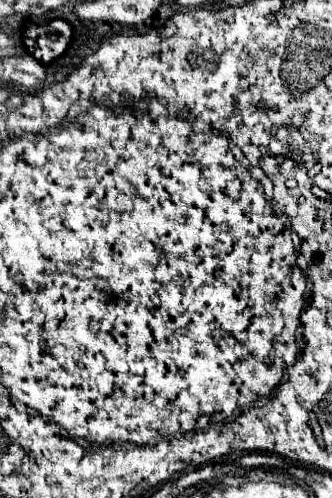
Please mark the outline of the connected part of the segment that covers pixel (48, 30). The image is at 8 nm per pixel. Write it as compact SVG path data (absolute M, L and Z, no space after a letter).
M53 19L51 23L45 25L27 23L23 35L27 51L43 65L49 65L51 61L61 57L71 41L73 41L73 27L63 19Z

